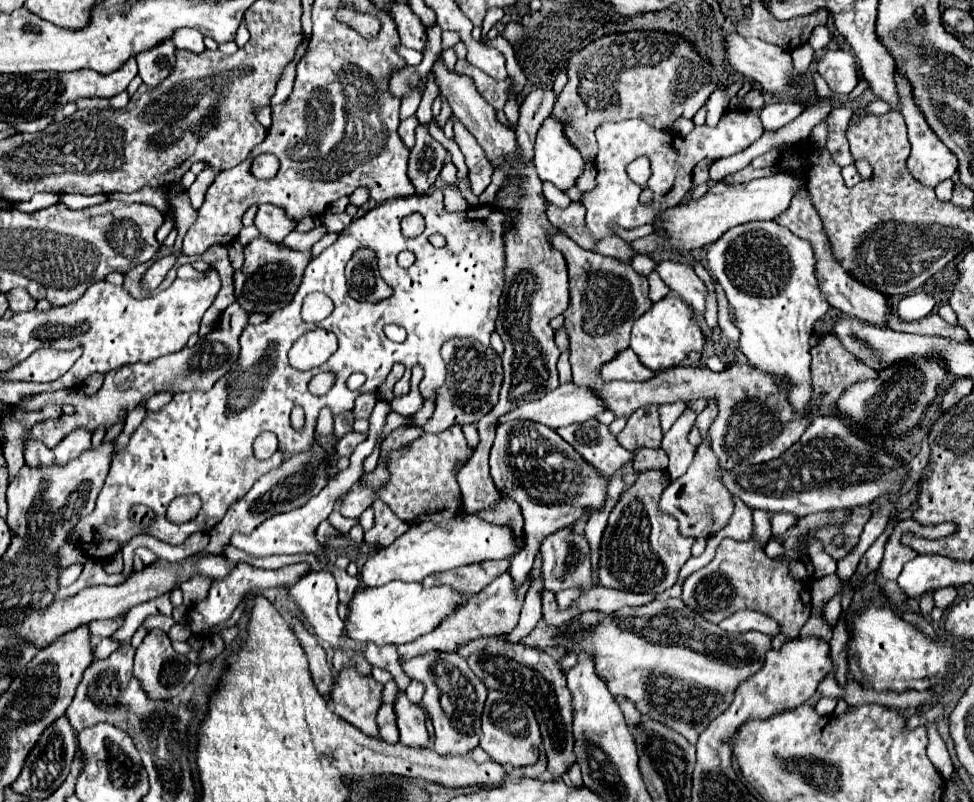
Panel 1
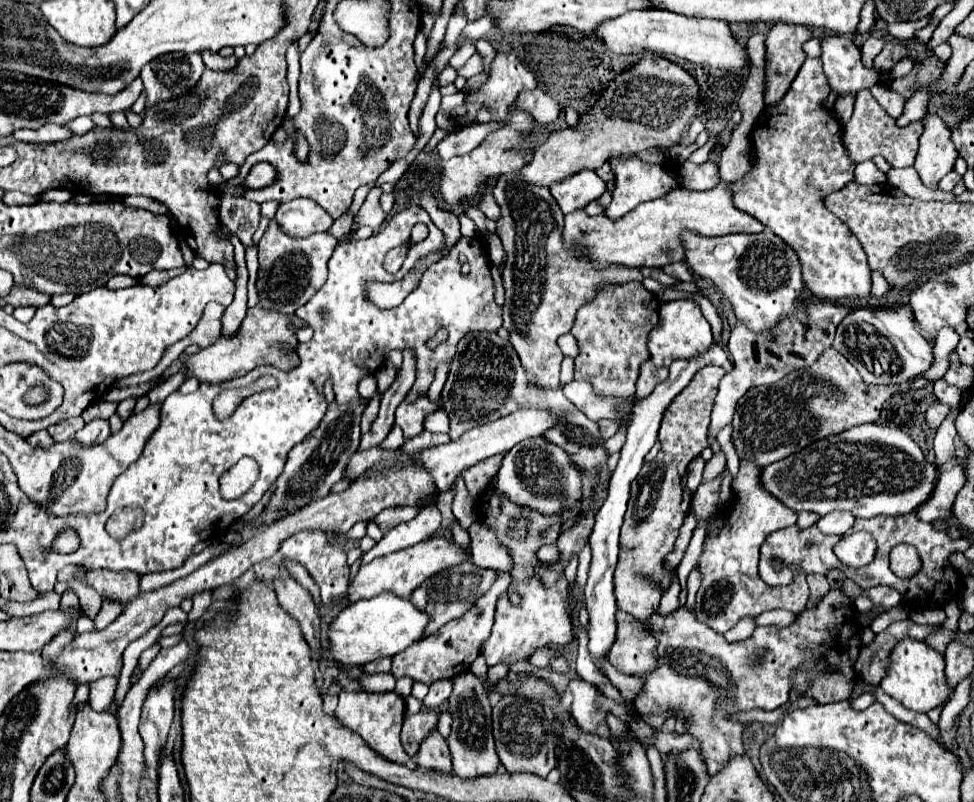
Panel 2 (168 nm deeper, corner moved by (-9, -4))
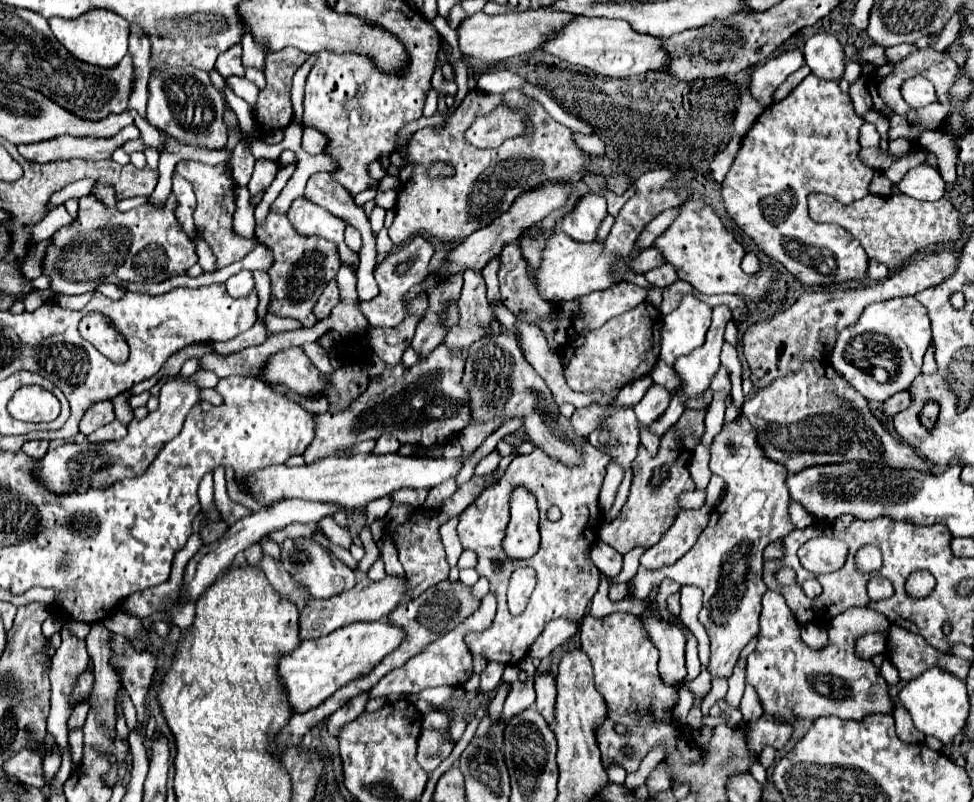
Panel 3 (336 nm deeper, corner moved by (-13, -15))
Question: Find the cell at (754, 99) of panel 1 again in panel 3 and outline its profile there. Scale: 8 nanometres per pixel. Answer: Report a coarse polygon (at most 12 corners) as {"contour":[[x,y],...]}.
{"contour":[[804,65],[790,75],[774,93],[782,101],[796,85],[804,81],[810,69]]}

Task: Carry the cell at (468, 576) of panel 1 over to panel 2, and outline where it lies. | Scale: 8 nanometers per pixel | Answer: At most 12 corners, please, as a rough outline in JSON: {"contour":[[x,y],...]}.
{"contour":[[456,564],[424,580],[412,604],[428,612],[428,636],[456,620],[496,580]]}

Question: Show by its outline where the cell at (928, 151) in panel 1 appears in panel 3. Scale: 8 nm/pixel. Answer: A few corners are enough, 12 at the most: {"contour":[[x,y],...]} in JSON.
{"contour":[[922,163],[898,183],[904,195],[938,201],[946,183],[938,167]]}

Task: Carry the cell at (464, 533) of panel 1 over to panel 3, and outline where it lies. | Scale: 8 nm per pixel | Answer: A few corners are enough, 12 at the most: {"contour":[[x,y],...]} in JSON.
{"contour":[[360,579],[300,611],[300,639],[354,621],[384,621],[406,597],[408,579]]}

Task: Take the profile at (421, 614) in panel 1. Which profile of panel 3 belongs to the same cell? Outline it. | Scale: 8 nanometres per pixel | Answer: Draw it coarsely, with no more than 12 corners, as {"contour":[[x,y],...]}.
{"contour":[[358,621],[302,641],[278,667],[306,713],[368,675],[406,631]]}

